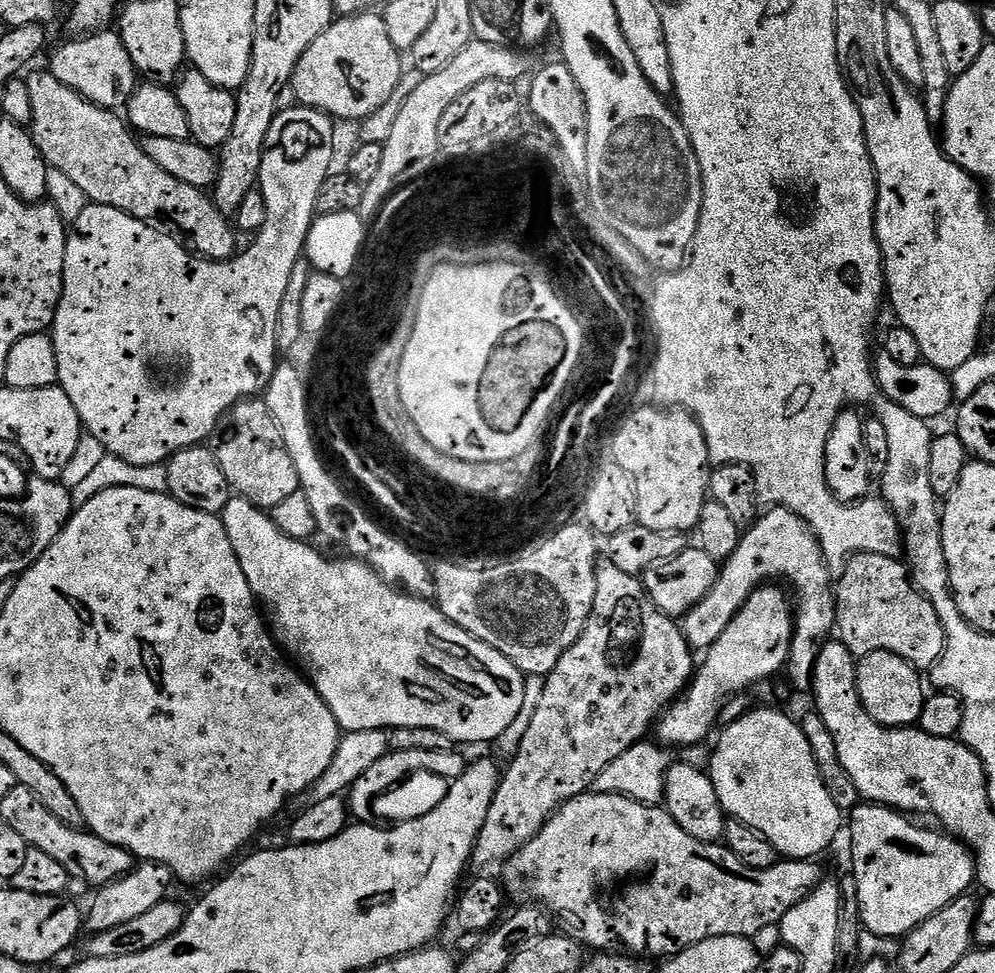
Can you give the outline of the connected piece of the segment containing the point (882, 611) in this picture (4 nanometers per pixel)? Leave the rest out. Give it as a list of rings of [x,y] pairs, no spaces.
[[[859,552],[848,561],[846,574],[842,574],[842,578],[835,581],[834,591],[835,631],[838,633],[840,643],[846,646],[848,655],[859,658],[875,652],[889,652],[898,654],[898,658],[910,662],[917,670],[930,670],[938,662],[938,658],[942,658],[944,653],[942,622],[938,622],[934,606],[917,590],[907,567],[897,557]]]

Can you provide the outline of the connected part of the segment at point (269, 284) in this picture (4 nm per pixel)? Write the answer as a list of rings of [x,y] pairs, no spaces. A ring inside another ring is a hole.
[[[295,106],[276,113],[270,126],[270,134],[266,134],[264,157],[260,167],[258,187],[268,197],[268,221],[260,229],[256,240],[248,249],[241,251],[227,262],[193,258],[188,249],[183,248],[167,231],[153,226],[149,221],[139,220],[122,210],[114,210],[114,206],[102,206],[89,203],[76,220],[71,221],[68,241],[66,242],[66,262],[64,263],[64,293],[58,302],[58,310],[54,314],[54,322],[50,335],[54,342],[54,354],[58,354],[58,386],[66,390],[70,402],[74,402],[74,410],[78,410],[78,418],[83,431],[88,432],[104,447],[103,451],[110,456],[117,456],[134,466],[150,466],[164,464],[176,452],[193,448],[195,444],[204,444],[207,436],[217,431],[224,414],[239,400],[259,397],[267,393],[268,383],[276,370],[276,344],[280,331],[280,311],[282,297],[286,294],[286,286],[290,286],[290,278],[294,274],[294,266],[305,255],[304,243],[308,241],[310,226],[318,215],[320,191],[326,178],[333,171],[332,159],[336,156],[336,128],[333,117],[319,112],[317,108]]]

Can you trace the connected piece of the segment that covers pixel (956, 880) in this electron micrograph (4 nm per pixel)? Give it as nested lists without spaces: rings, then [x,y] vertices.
[[[861,802],[852,809],[852,866],[850,872],[858,882],[858,902],[863,927],[876,936],[907,937],[919,924],[926,922],[959,896],[965,895],[976,880],[976,862],[968,847],[955,836],[932,828],[911,824],[896,808]]]

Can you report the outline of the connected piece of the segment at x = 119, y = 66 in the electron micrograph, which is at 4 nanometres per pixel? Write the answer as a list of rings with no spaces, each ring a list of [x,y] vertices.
[[[101,30],[79,38],[68,38],[52,56],[50,71],[62,86],[70,86],[90,102],[109,110],[120,110],[131,100],[138,87],[138,73],[126,54],[119,31]]]

